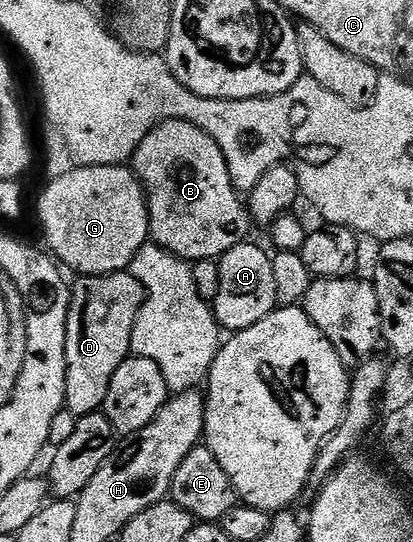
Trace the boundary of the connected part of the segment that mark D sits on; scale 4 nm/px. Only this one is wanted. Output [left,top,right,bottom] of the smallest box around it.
[64,272,144,416]

